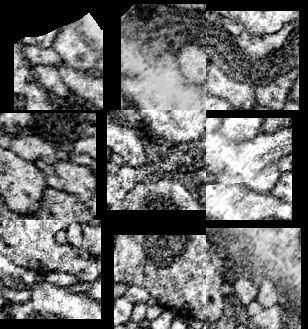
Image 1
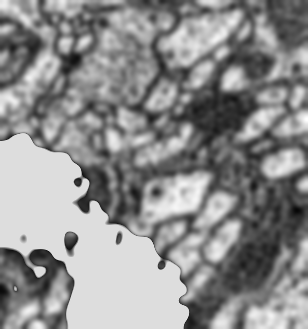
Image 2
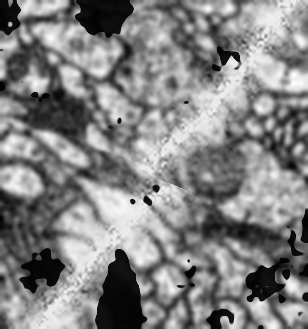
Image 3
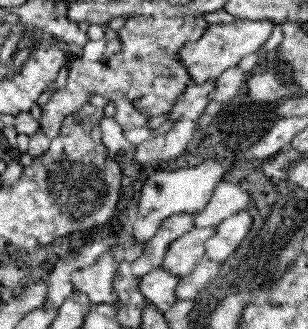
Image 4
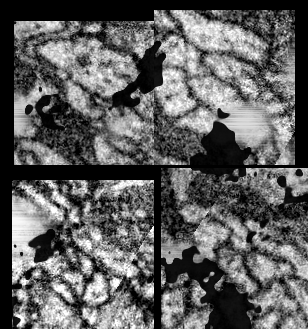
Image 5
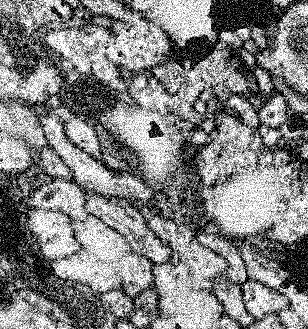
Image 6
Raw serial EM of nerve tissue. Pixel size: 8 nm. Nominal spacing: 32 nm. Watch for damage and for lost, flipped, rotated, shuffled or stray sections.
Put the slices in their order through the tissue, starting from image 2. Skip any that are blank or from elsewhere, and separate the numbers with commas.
2, 4, 3, 1, 5, 6

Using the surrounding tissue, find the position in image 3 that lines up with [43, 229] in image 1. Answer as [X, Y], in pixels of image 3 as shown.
[161, 48]

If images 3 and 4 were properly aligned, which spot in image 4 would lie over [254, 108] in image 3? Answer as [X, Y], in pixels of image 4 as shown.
[37, 125]

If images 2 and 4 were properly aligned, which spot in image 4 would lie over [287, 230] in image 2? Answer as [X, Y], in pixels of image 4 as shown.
[287, 228]

